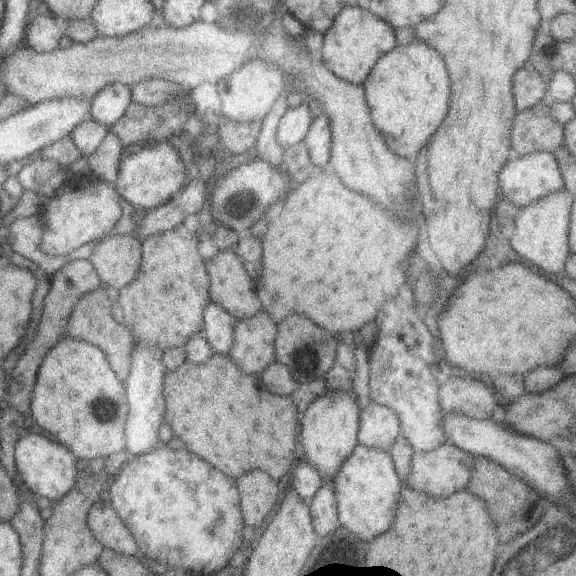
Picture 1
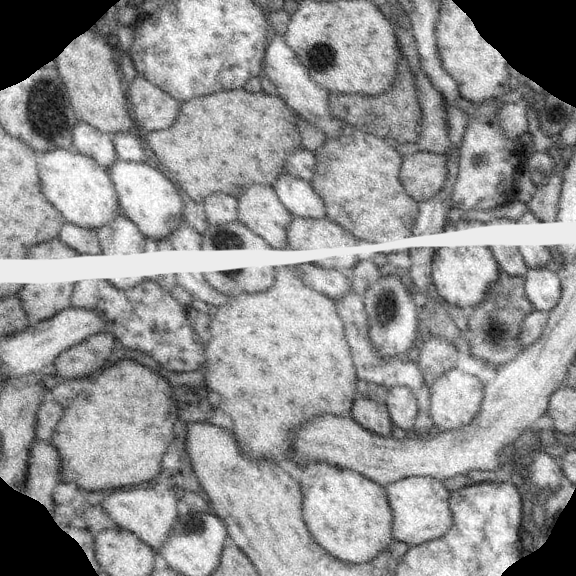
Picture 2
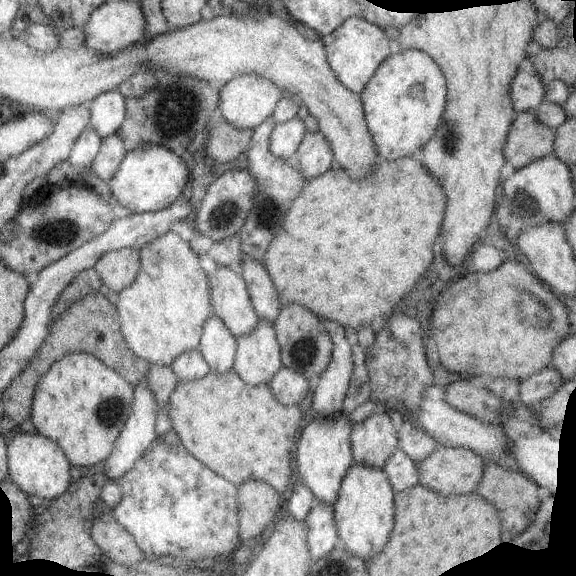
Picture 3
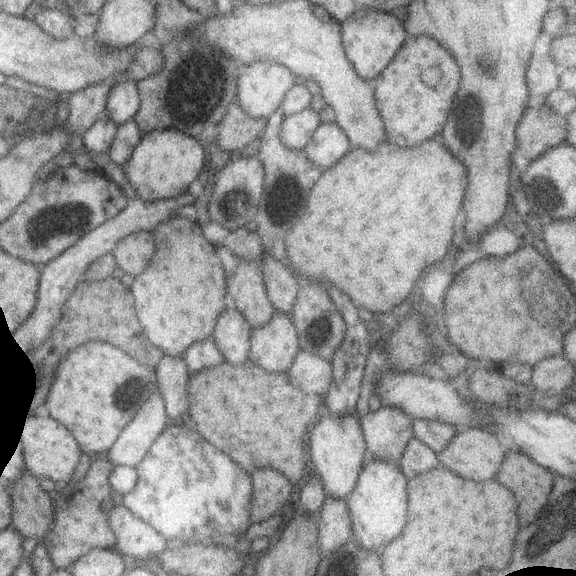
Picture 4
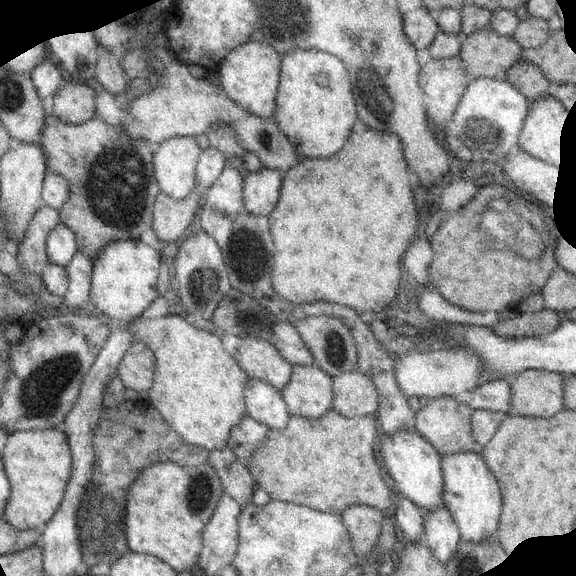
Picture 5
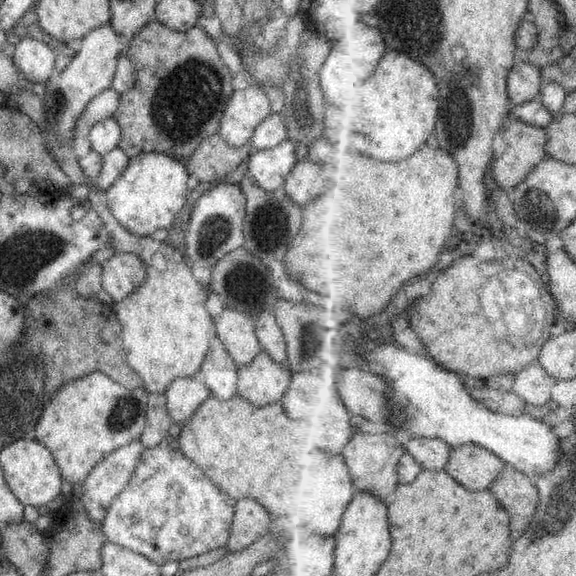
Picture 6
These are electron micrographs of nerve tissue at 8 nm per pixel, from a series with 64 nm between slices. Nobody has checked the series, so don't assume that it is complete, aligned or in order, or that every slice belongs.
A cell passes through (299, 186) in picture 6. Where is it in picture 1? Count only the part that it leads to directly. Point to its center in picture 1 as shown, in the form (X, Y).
(318, 141)

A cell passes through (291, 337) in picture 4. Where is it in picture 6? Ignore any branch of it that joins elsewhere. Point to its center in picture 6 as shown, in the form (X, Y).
(265, 382)

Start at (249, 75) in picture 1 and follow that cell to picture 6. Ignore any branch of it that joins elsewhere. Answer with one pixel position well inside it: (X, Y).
(246, 109)

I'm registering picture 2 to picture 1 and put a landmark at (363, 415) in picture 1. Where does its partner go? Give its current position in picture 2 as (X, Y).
(143, 245)

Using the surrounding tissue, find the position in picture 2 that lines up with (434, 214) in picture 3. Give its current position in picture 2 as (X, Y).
(243, 451)

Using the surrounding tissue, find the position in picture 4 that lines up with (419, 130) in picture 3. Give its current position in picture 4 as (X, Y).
(435, 115)

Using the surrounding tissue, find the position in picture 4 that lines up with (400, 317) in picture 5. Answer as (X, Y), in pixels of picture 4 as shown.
(393, 325)

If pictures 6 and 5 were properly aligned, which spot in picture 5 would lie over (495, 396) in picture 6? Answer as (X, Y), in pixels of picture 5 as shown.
(531, 320)

